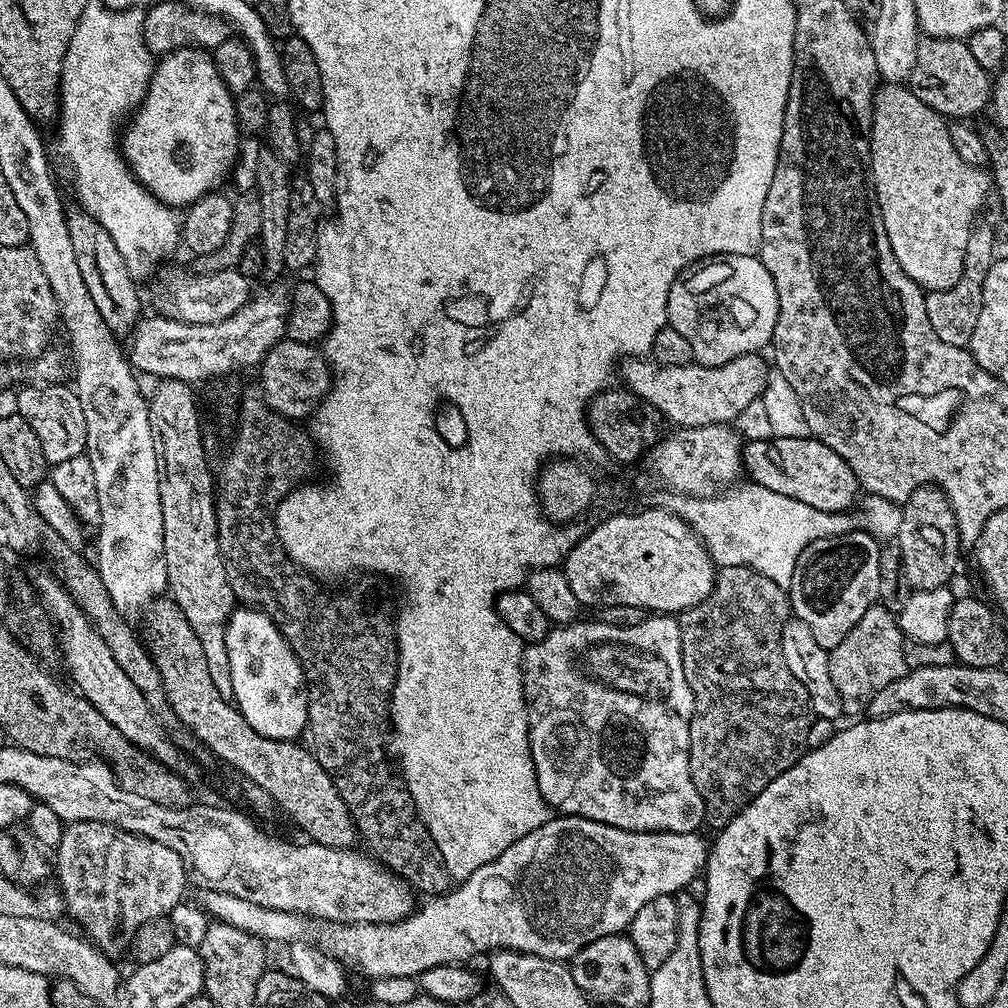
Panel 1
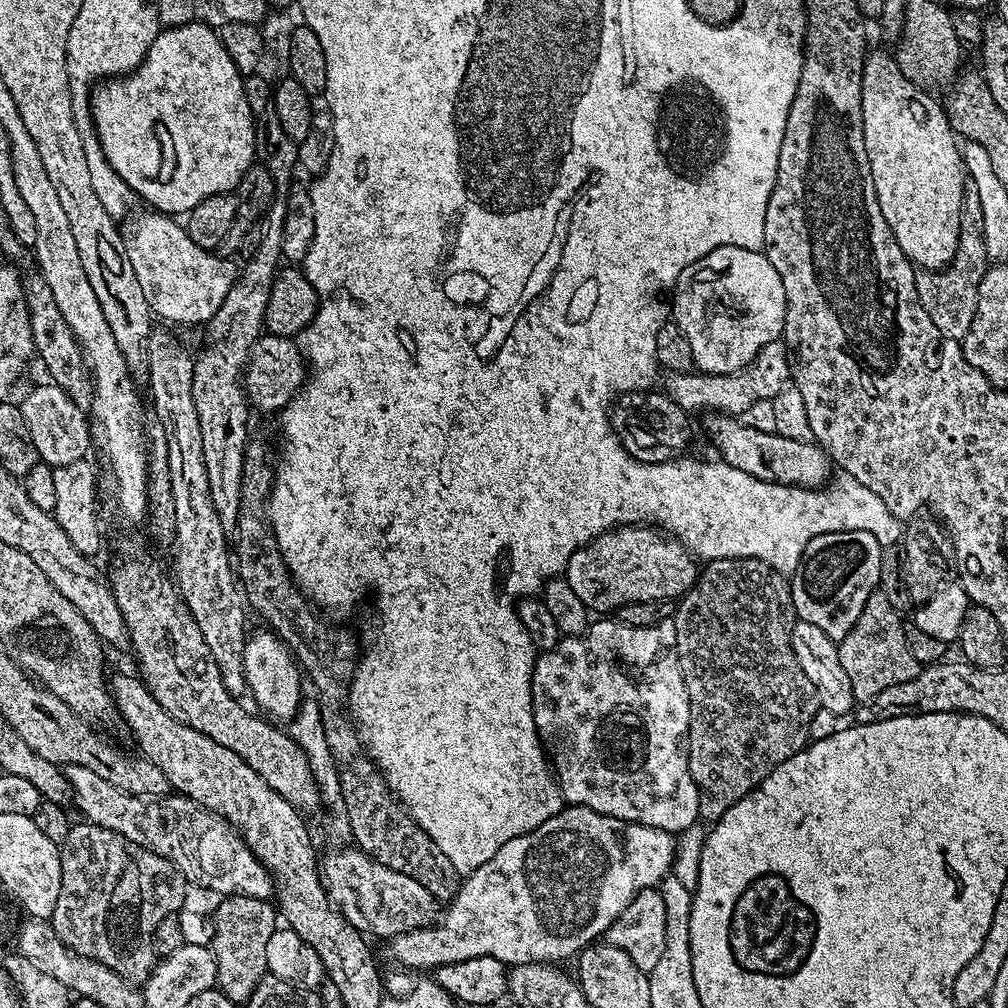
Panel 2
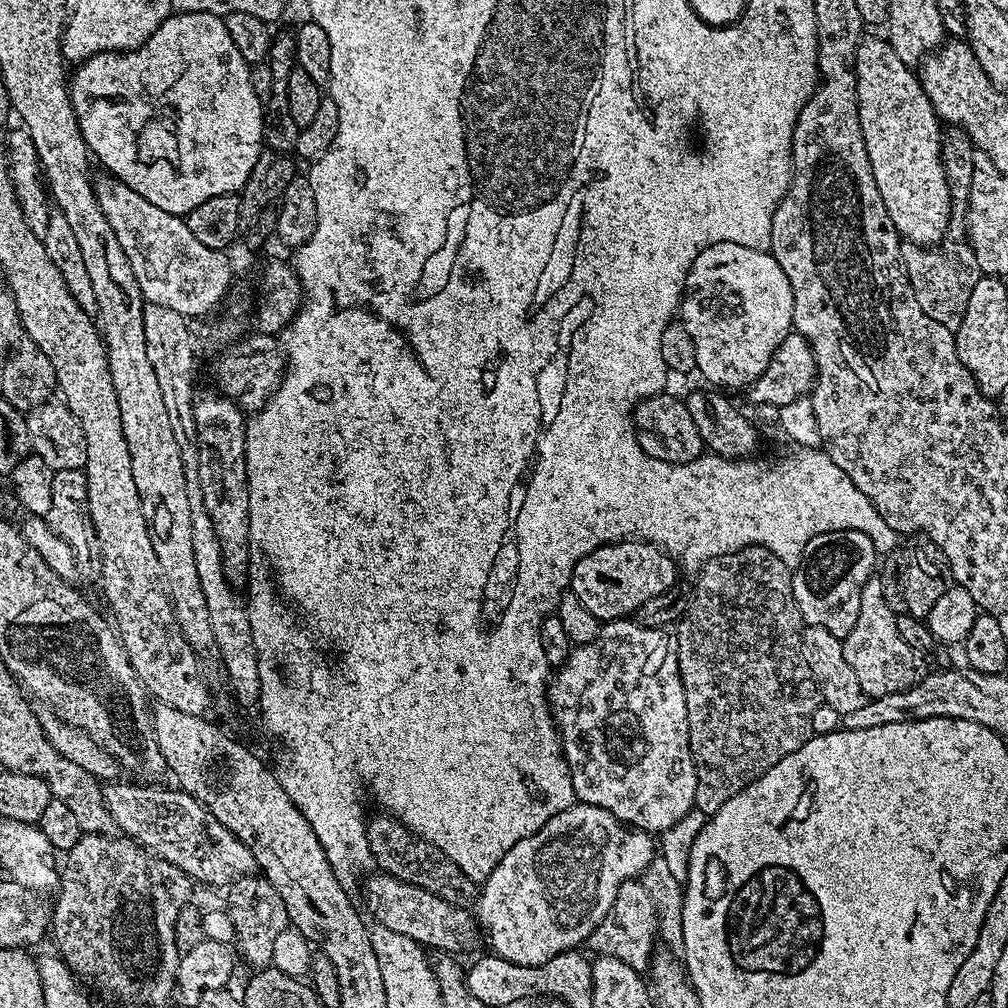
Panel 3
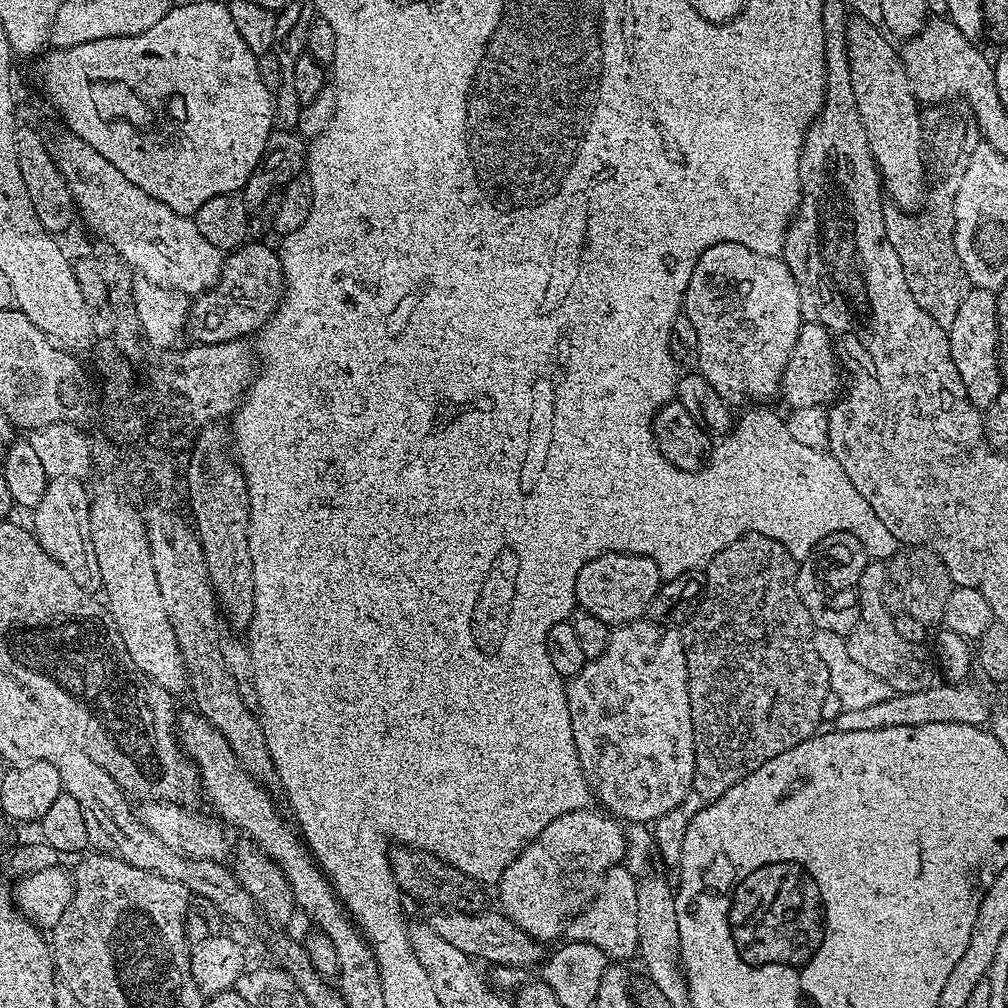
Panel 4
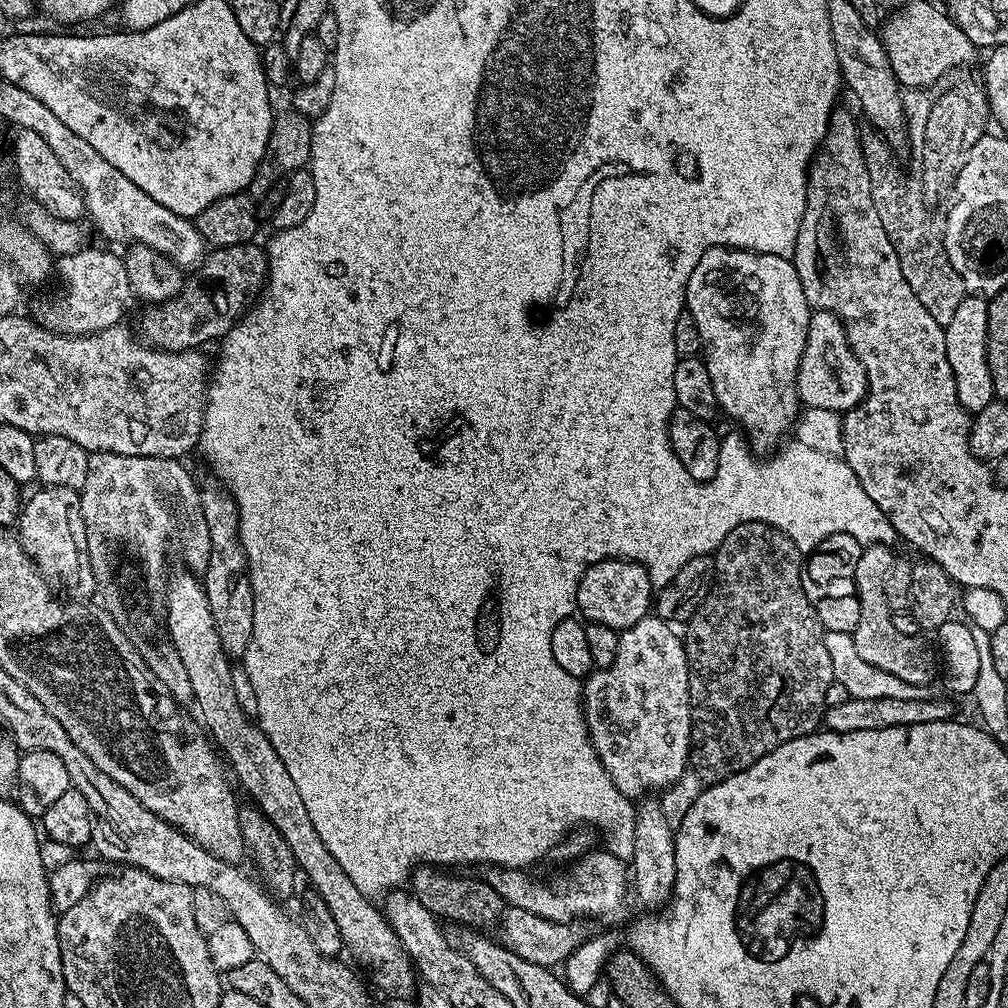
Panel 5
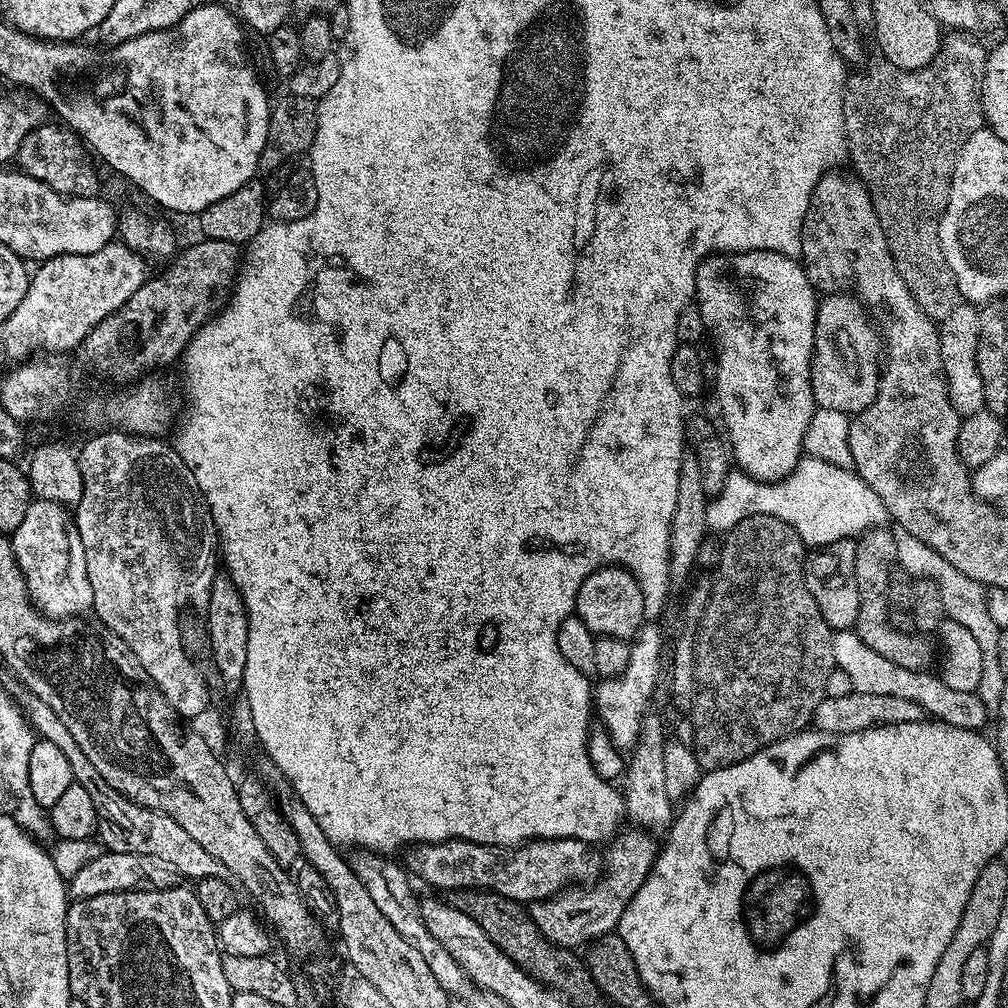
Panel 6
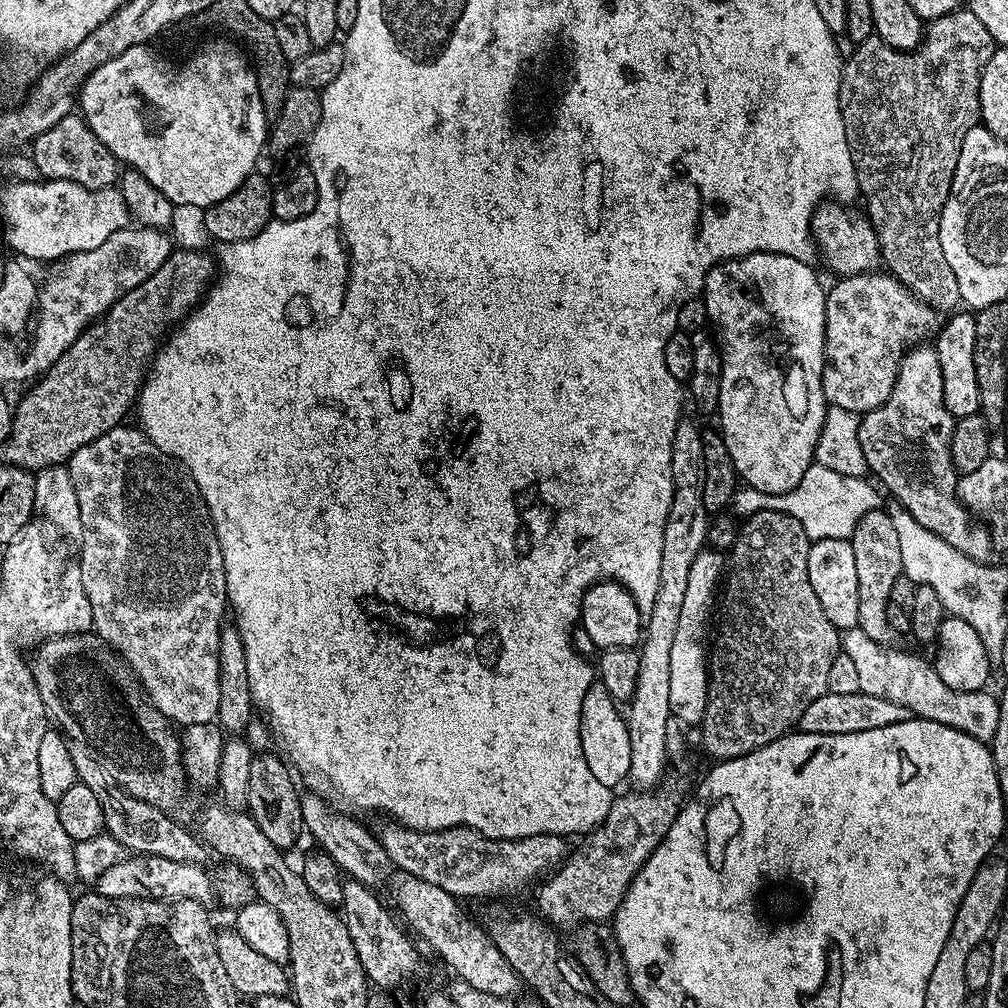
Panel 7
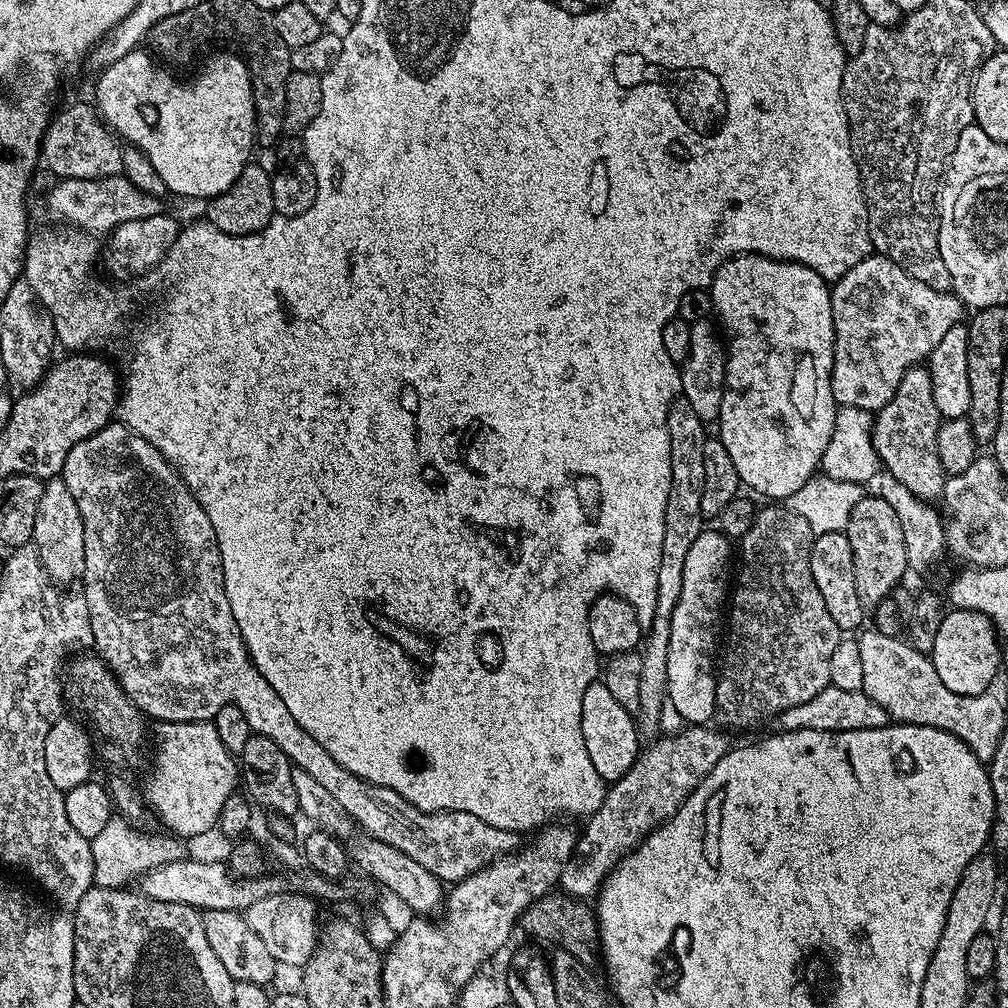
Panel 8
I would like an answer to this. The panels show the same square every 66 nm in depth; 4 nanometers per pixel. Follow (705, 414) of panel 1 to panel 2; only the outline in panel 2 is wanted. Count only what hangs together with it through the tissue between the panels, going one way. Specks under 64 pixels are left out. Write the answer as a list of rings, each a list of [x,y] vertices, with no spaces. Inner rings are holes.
[[[775,340],[766,345],[741,372],[710,376],[706,372],[693,370],[673,375],[669,380],[672,381],[666,387],[666,394],[684,412],[724,412],[727,416],[740,418],[747,408],[754,407],[759,400],[771,401],[786,387],[790,380],[790,356],[785,345]]]

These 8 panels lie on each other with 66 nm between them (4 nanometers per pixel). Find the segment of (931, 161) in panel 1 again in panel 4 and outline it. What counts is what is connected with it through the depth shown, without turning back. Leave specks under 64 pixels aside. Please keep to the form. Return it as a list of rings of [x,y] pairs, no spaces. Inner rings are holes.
[[[859,18],[848,21],[846,46],[854,99],[858,102],[862,126],[866,126],[872,157],[880,169],[883,191],[896,207],[909,214],[915,213],[919,209],[916,207],[919,204],[921,207],[926,200],[926,127],[920,121],[922,108],[912,92],[912,83],[900,61],[900,52],[877,25]]]

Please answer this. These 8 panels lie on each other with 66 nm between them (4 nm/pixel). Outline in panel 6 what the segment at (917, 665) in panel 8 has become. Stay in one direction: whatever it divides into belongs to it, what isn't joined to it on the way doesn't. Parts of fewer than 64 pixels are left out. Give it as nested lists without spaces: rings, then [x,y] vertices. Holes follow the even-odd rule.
[[[855,630],[833,631],[832,649],[836,668],[846,673],[857,692],[891,694],[893,698],[907,698],[910,702],[918,702],[918,706],[922,706],[931,719],[938,720],[941,724],[980,730],[987,720],[989,723],[990,709],[975,692],[950,690],[950,686],[946,686],[946,682],[942,682],[939,675],[931,671],[915,672],[897,666],[895,662],[890,662],[890,658],[882,658],[882,654],[870,650],[870,646],[866,646],[866,642],[858,638]]]

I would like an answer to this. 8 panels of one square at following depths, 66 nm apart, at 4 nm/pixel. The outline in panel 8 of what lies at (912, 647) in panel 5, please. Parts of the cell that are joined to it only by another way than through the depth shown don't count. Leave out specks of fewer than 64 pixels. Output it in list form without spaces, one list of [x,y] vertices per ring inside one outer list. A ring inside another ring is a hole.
[[[864,494],[850,511],[846,531],[850,550],[854,550],[854,583],[858,585],[858,602],[862,602],[866,610],[874,609],[878,602],[891,597],[892,591],[904,580],[904,572],[909,571],[902,522],[898,522],[894,506],[890,506],[883,495]]]

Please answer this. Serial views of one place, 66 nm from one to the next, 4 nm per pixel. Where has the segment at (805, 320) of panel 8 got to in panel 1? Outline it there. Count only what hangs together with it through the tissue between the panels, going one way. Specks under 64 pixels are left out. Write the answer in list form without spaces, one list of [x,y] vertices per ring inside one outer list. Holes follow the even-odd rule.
[[[756,256],[705,258],[685,268],[674,286],[670,286],[668,324],[690,341],[690,350],[697,364],[718,366],[730,362],[735,356],[767,349],[774,334],[774,322],[778,322],[778,290],[774,290],[770,270],[766,270]]]

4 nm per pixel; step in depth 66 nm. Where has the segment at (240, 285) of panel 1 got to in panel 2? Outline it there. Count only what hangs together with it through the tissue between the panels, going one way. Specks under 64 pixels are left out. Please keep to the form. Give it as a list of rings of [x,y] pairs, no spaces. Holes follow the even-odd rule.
[[[155,210],[144,211],[148,212],[142,213],[141,216],[129,215],[123,221],[125,224],[122,224],[122,235],[126,246],[126,258],[130,258],[130,266],[134,266],[134,274],[142,286],[142,294],[146,294],[149,310],[159,319],[161,316],[172,324],[206,325],[217,313],[222,302],[226,301],[226,294],[230,293],[230,288],[237,282],[237,265],[234,266],[228,261],[231,259],[194,243],[188,236],[187,227],[183,223],[175,224],[172,221],[175,219],[171,215]]]

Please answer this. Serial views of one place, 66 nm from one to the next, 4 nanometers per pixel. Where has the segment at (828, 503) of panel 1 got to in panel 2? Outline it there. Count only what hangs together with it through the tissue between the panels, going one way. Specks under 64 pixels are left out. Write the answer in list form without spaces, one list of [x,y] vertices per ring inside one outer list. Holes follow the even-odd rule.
[[[708,412],[703,417],[704,432],[708,440],[720,451],[727,467],[742,470],[754,478],[762,478],[771,484],[788,484],[792,488],[823,489],[830,480],[830,461],[823,448],[812,440],[782,438],[775,430],[763,432],[743,419],[727,416],[724,412]]]

